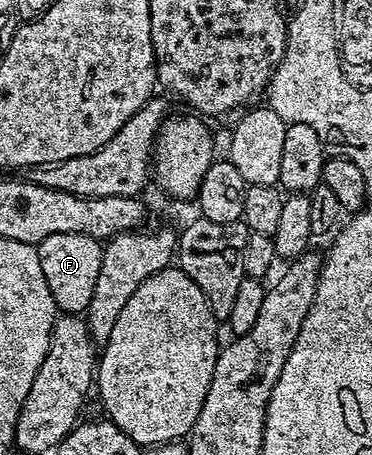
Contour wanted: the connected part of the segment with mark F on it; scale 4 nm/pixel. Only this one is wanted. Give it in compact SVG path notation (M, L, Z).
M54 233L38 244L36 252L38 261L42 261L42 274L46 277L46 285L50 285L50 297L54 297L57 312L83 316L90 305L90 297L94 297L94 285L98 282L99 271L102 270L104 248L101 240L86 237L82 233Z

